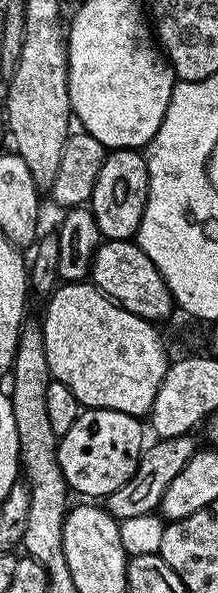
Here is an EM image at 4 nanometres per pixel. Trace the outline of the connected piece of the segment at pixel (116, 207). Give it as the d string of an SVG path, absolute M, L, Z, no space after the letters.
M115 149L107 152L104 167L100 167L100 175L96 179L94 194L88 202L105 240L128 241L137 234L149 190L150 172L146 158L139 150Z

